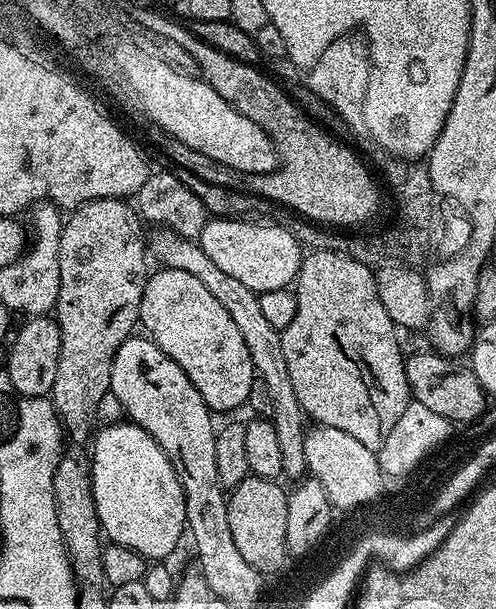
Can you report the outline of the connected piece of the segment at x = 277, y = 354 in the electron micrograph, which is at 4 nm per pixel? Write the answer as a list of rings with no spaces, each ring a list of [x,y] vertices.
[[[156,230],[150,236],[150,252],[153,257],[157,256],[159,262],[165,268],[174,270],[186,270],[186,274],[194,274],[218,303],[230,314],[234,326],[238,326],[238,334],[246,342],[246,350],[250,350],[252,365],[256,367],[256,375],[266,382],[270,390],[270,399],[273,402],[271,414],[274,430],[278,430],[279,448],[282,450],[282,473],[285,477],[296,476],[300,478],[306,472],[306,450],[304,449],[304,434],[306,431],[306,413],[298,402],[298,394],[294,394],[294,385],[290,383],[290,370],[286,370],[286,357],[282,355],[282,338],[280,332],[270,326],[270,322],[262,315],[260,307],[260,293],[250,290],[242,282],[237,282],[231,274],[225,274],[218,270],[210,258],[200,249],[196,240],[188,240],[185,236],[179,236],[176,232]]]

